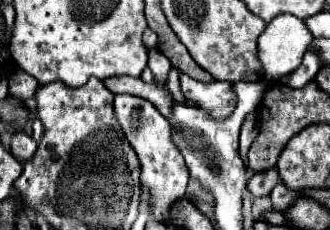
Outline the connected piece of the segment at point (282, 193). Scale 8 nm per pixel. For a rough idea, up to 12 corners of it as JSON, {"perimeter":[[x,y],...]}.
{"perimeter":[[284,183],[272,189],[270,199],[276,211],[284,209],[300,191],[288,189]]}

